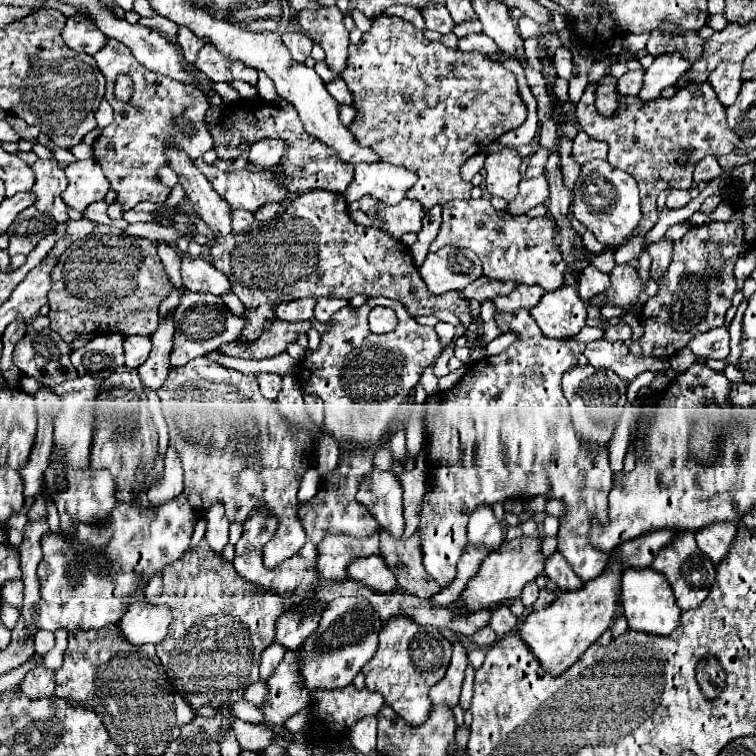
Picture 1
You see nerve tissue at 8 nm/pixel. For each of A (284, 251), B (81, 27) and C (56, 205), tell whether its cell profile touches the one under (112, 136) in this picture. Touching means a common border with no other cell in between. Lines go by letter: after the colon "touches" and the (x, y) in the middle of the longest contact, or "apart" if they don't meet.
A: touches (178, 149)
B: touches (102, 48)
C: apart

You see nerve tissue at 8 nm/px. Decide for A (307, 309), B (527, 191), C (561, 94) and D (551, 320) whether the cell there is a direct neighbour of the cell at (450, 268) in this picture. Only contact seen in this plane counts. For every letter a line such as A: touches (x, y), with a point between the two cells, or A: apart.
A: apart
B: apart
C: apart
D: apart

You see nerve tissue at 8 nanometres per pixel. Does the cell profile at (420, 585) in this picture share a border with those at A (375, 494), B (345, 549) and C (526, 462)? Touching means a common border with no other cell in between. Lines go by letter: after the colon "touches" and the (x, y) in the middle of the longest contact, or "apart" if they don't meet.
A: touches (391, 533)
B: touches (379, 542)
C: touches (423, 561)

